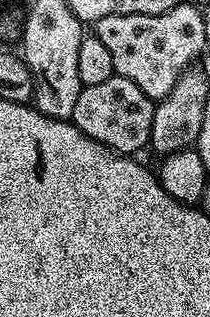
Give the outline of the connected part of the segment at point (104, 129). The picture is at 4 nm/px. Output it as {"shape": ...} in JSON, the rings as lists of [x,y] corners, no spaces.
{"shape":[[[114,75],[103,83],[81,88],[70,120],[80,132],[105,149],[111,149],[117,155],[136,155],[140,148],[148,145],[155,110],[153,101],[134,83],[130,83],[130,79]]]}

